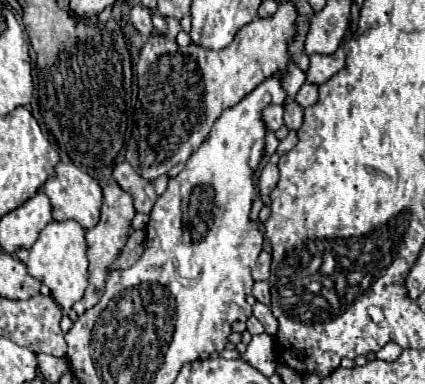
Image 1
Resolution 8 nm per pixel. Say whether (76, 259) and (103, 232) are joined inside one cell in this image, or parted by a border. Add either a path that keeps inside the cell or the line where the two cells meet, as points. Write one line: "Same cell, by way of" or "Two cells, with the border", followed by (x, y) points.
Two cells, with the border (72, 313), (71, 308), (84, 296), (84, 291), (89, 285), (89, 259), (86, 253), (85, 230)

